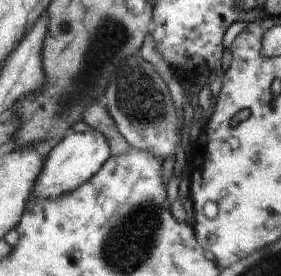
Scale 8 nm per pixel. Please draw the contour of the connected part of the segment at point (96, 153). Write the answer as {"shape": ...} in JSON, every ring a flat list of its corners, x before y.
{"shape":[[95,129,83,133,70,132,45,156,43,170,33,186,32,194,41,200,43,198,55,200,55,198,61,198,65,194,71,194,73,190,93,178,93,175,99,172,103,163,111,155,107,138,101,132,97,132]]}

